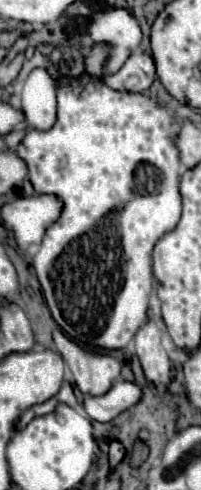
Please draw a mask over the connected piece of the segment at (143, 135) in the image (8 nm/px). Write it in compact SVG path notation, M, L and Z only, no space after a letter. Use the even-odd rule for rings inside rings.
M74 77L70 81L60 81L56 85L56 99L58 99L58 119L52 129L48 131L38 131L38 129L28 129L24 139L20 141L16 153L20 159L26 161L28 173L30 173L30 183L38 195L56 195L58 201L62 203L62 213L60 217L46 229L46 235L40 243L40 251L32 259L32 267L36 271L36 277L42 285L42 293L46 297L46 303L52 311L54 321L60 325L60 329L72 337L80 345L88 347L104 347L104 349L122 349L130 343L134 333L138 331L140 325L146 321L146 309L148 309L148 297L154 287L154 273L152 273L152 249L154 245L170 233L178 225L178 217L182 213L182 195L180 195L180 153L176 147L176 137L180 119L174 117L174 113L168 107L162 107L156 97L150 97L146 93L130 93L130 91L116 91L110 89L104 79L100 77Z

